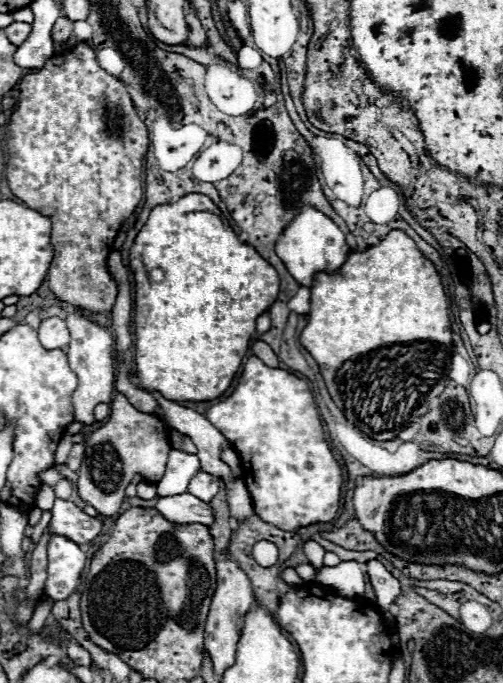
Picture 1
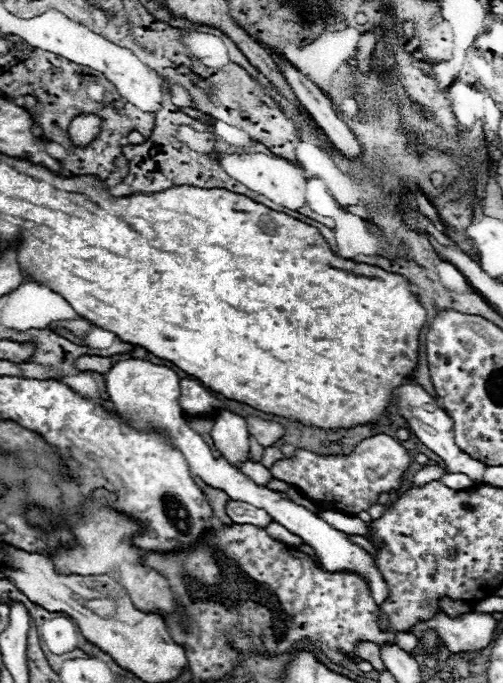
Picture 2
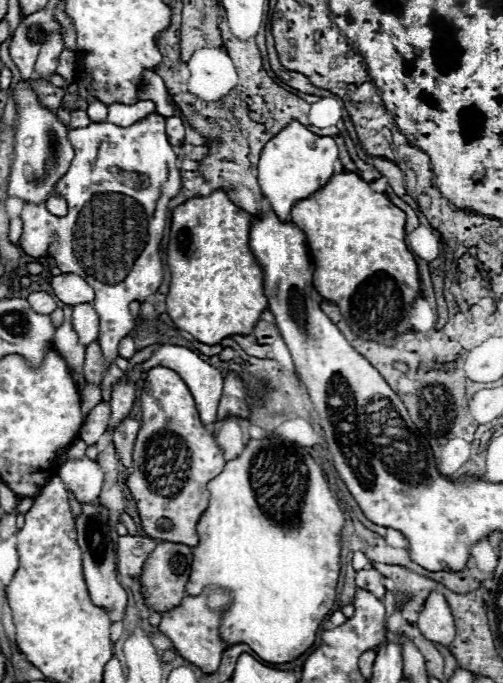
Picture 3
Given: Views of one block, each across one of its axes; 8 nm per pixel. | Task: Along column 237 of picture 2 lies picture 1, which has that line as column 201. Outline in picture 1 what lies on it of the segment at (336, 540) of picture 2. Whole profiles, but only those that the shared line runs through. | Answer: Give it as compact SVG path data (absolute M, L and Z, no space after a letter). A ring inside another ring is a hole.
M198 470L198 474L188 484L188 492L200 498L202 502L210 502L218 492L218 478L214 478L212 474L206 474L204 470Z

